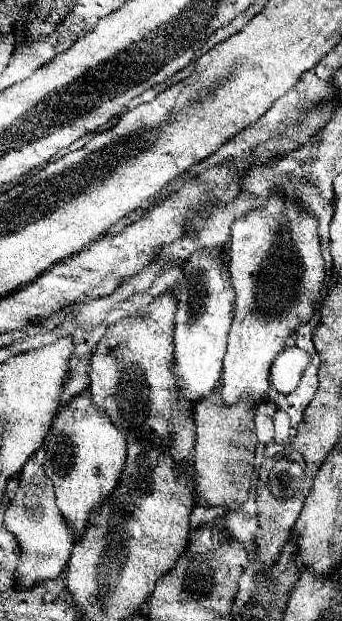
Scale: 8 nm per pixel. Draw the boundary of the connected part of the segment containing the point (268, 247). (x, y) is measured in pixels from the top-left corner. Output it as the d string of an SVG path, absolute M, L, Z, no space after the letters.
M271 195L265 207L253 209L249 215L237 219L231 227L229 241L229 277L235 289L233 321L229 331L229 347L223 359L223 377L221 377L221 397L223 403L235 405L241 397L251 397L255 405L267 399L269 389L269 367L273 359L285 349L285 341L315 313L315 303L321 297L325 281L325 261L319 251L317 221L313 215L307 215L299 203Z

